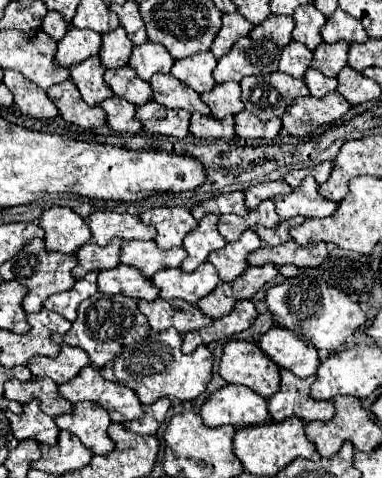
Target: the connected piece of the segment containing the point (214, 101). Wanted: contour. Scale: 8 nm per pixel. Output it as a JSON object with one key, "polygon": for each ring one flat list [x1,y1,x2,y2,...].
{"polygon":[[238,82,216,84,210,92,202,94,202,100,210,106,214,118,224,118,228,114,238,114,244,110,244,104,240,100,240,84]]}

